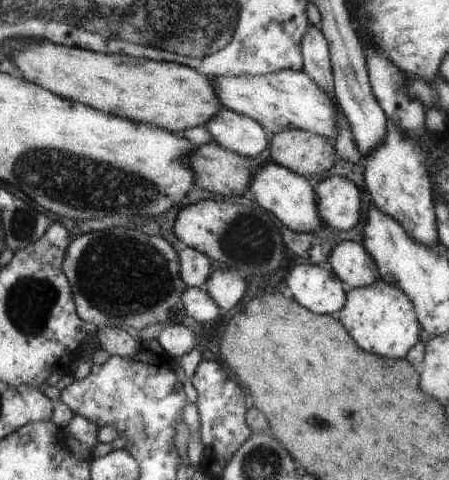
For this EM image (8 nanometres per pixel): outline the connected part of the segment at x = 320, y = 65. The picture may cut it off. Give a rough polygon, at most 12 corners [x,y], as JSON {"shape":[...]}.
{"shape":[[312,25],[302,39],[304,70],[336,99],[332,51]]}

